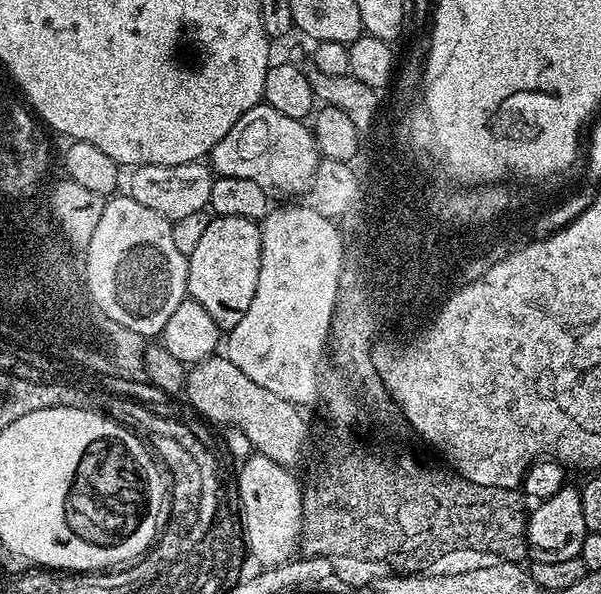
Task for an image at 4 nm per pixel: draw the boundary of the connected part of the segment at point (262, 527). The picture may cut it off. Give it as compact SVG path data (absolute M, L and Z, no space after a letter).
M256 452L240 464L236 474L240 520L248 554L265 569L288 563L301 545L303 530L303 487L292 470Z

